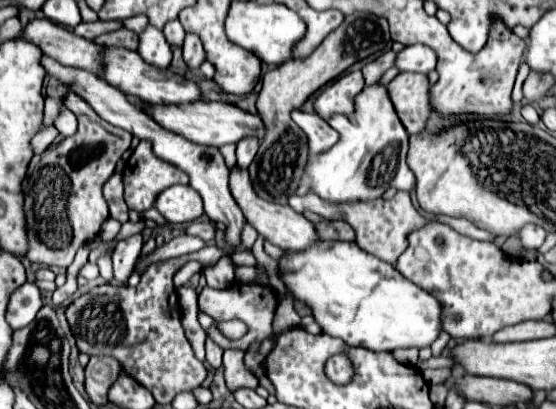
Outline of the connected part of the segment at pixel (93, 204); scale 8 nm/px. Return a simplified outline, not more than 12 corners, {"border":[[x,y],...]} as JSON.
{"border":[[74,92],[78,132],[24,180],[28,260],[68,268],[108,218],[132,134]]}

